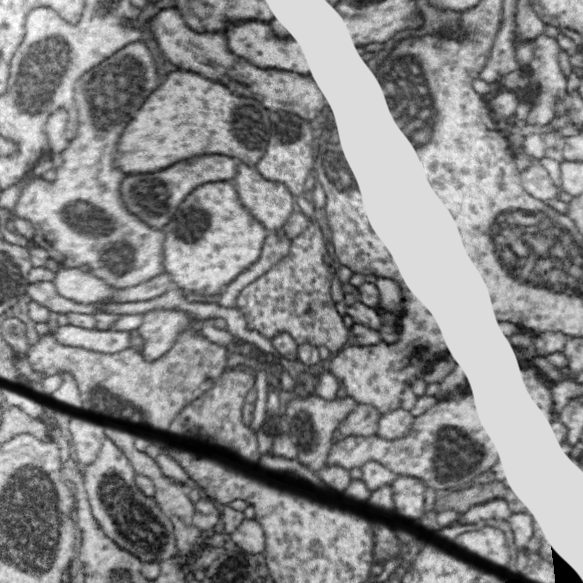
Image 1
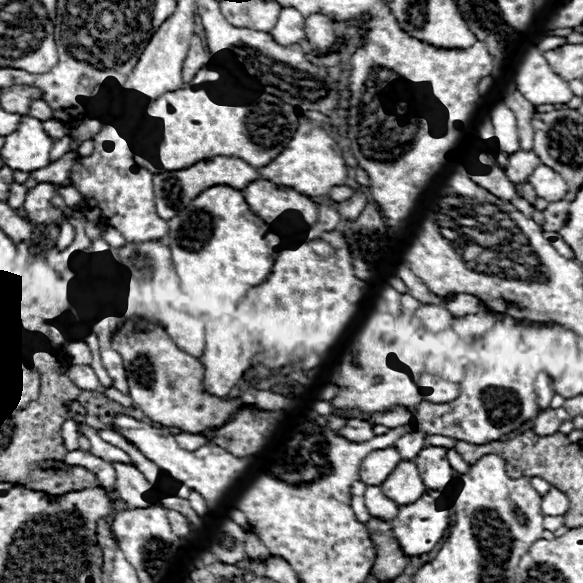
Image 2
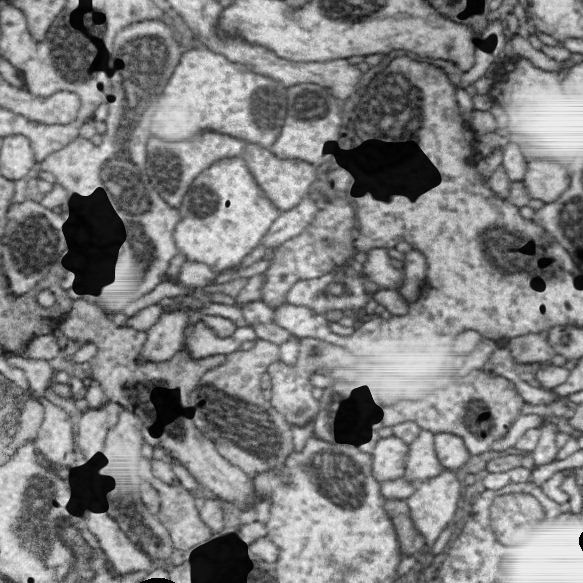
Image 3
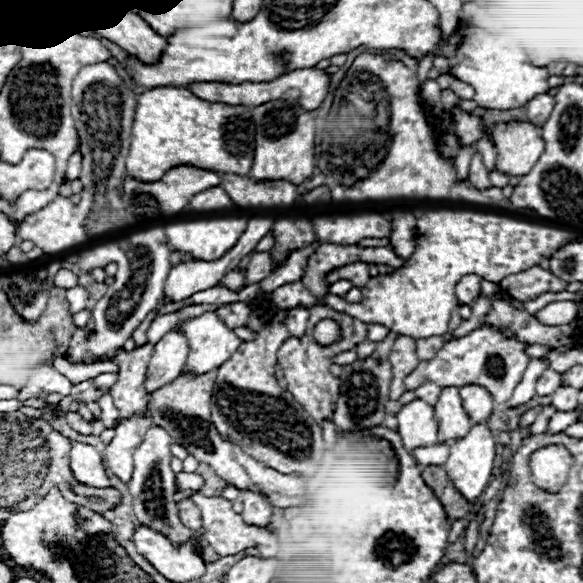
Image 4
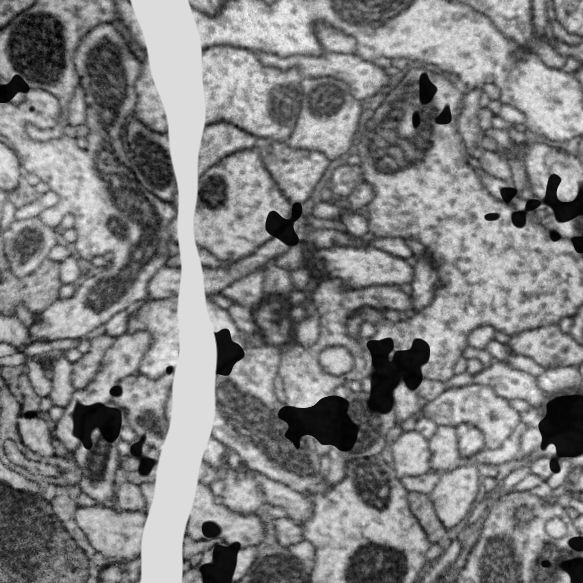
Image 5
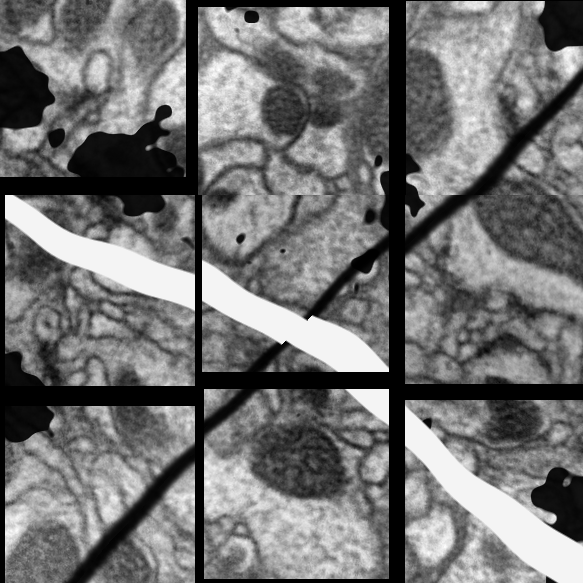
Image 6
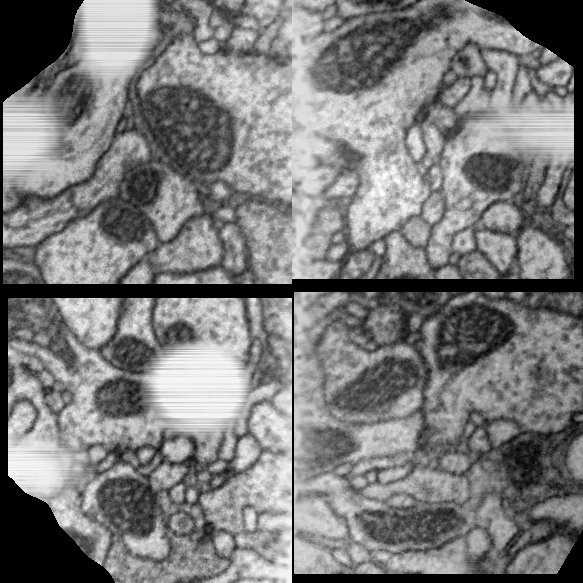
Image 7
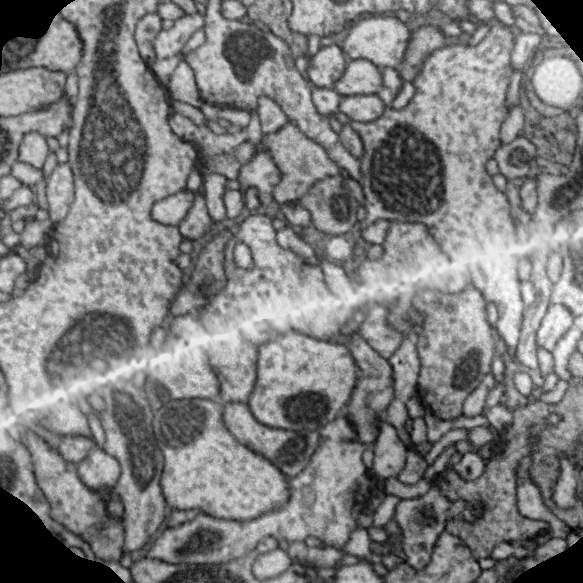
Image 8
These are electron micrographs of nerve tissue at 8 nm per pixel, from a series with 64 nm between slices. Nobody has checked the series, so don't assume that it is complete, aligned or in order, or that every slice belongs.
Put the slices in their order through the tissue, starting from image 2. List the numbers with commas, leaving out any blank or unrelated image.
2, 8, 6, 1, 7, 3, 4, 5

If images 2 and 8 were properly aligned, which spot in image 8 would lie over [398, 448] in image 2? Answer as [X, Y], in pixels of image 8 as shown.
[339, 103]

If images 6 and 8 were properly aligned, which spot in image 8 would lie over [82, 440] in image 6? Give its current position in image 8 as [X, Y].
[520, 386]

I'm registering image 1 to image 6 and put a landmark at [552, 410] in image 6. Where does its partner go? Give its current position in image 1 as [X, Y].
[554, 408]

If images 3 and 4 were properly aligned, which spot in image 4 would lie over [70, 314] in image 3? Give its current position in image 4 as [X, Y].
[77, 345]

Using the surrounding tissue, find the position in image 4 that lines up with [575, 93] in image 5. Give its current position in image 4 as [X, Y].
[521, 54]

